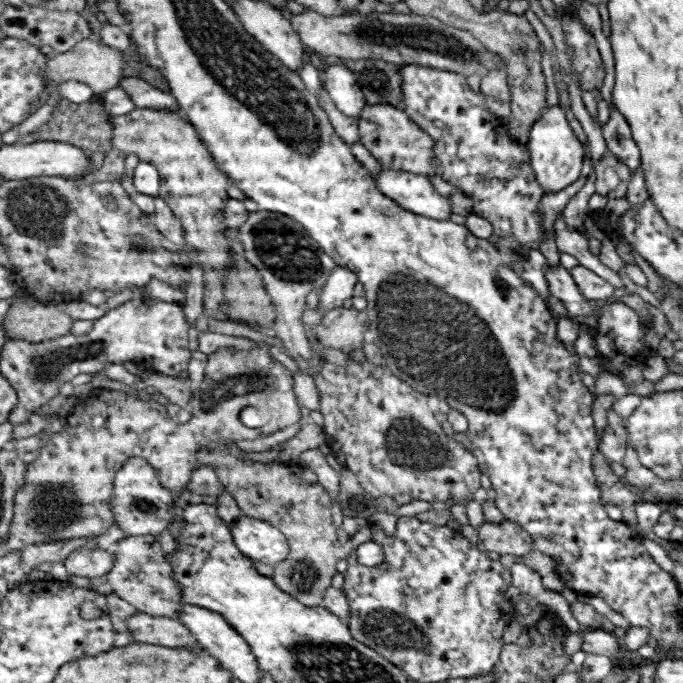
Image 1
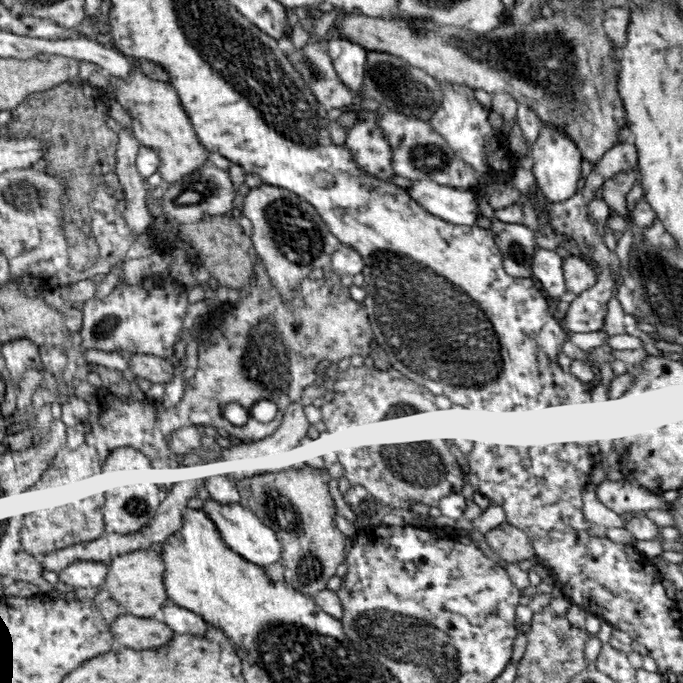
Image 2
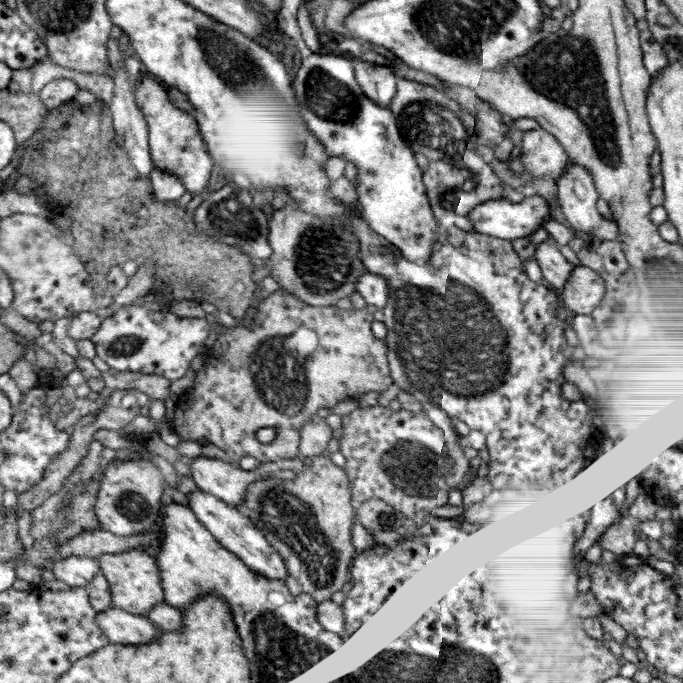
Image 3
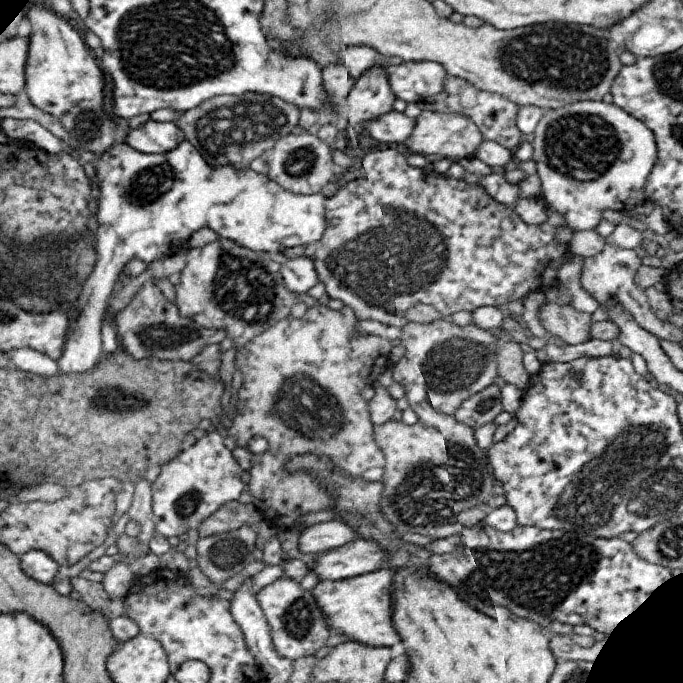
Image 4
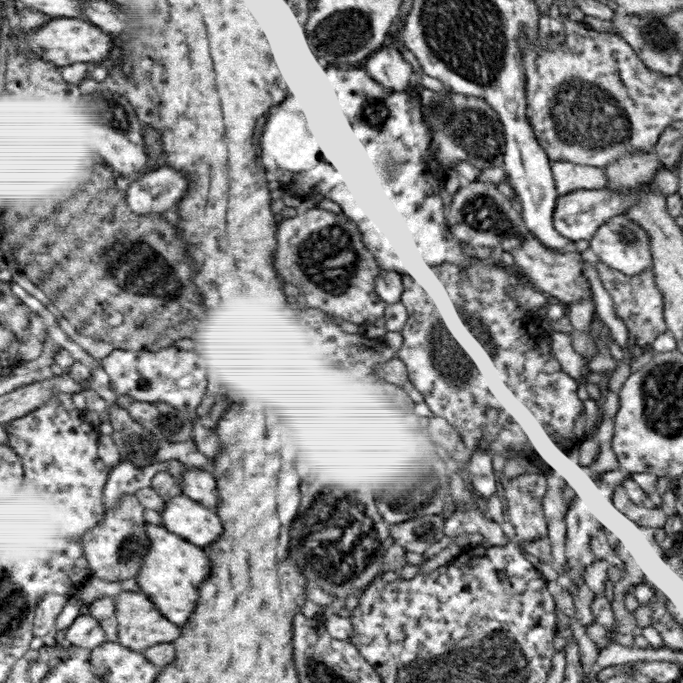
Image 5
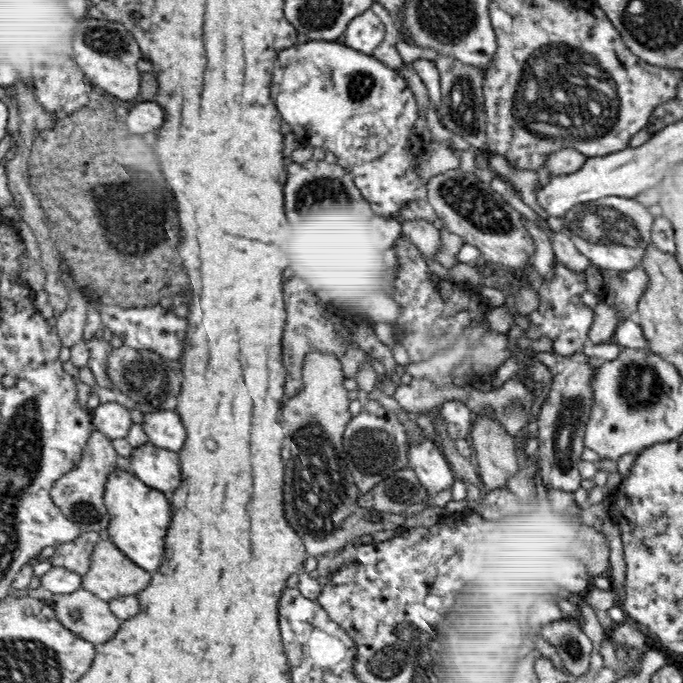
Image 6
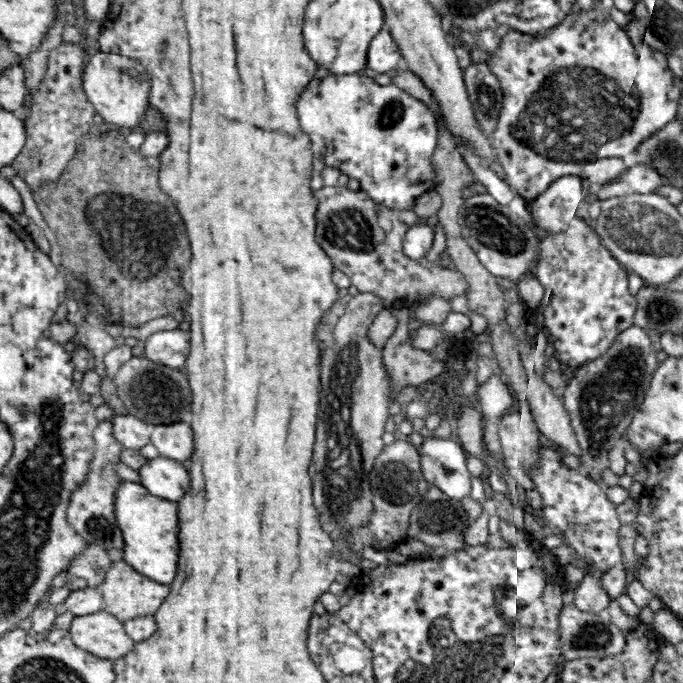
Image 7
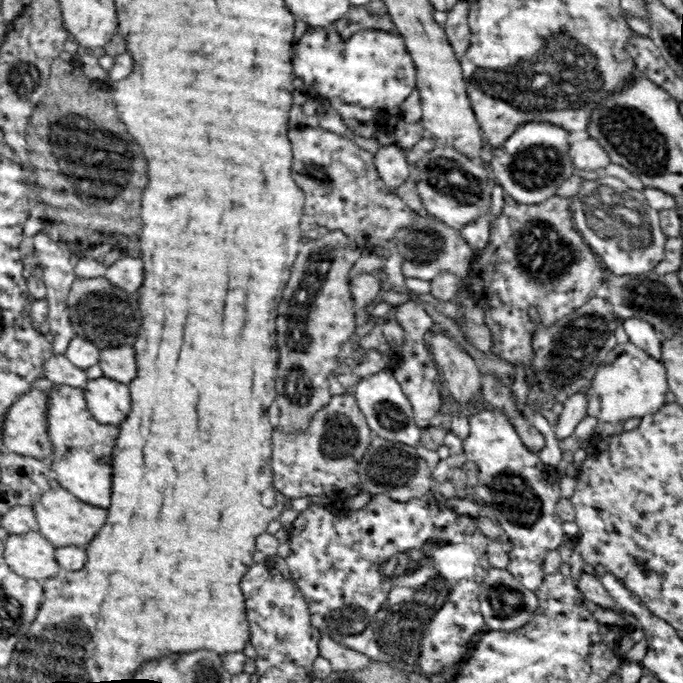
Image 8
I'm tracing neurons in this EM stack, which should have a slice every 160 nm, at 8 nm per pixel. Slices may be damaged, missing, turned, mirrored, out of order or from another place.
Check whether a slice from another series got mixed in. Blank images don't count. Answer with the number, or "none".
none

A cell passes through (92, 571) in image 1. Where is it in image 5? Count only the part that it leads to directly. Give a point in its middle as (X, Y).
(88, 632)

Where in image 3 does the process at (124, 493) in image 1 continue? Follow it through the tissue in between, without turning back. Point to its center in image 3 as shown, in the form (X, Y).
(131, 490)

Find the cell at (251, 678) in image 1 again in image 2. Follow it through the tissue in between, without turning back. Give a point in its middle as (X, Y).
(184, 622)

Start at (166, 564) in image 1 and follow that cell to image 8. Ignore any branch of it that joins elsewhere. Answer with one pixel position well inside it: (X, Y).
(65, 521)

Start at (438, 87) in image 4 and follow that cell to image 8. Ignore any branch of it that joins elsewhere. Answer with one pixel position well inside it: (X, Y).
(623, 233)

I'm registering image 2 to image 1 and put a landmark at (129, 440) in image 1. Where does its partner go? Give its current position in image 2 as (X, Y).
(128, 433)

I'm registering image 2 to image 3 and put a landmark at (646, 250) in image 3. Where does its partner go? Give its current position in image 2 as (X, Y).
(630, 241)

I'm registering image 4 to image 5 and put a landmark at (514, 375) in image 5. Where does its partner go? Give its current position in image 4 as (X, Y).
(447, 236)

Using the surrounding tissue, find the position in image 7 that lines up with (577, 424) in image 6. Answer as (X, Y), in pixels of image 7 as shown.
(609, 425)

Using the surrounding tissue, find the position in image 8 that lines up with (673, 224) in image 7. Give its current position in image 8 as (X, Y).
(634, 207)

